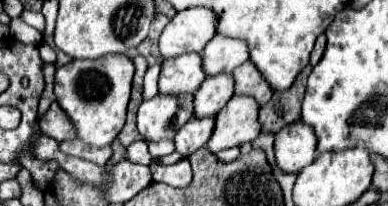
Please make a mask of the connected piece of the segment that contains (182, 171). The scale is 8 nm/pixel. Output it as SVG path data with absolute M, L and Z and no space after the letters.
M181 159L173 165L163 165L153 171L153 181L167 183L171 187L187 187L191 183L189 159Z

